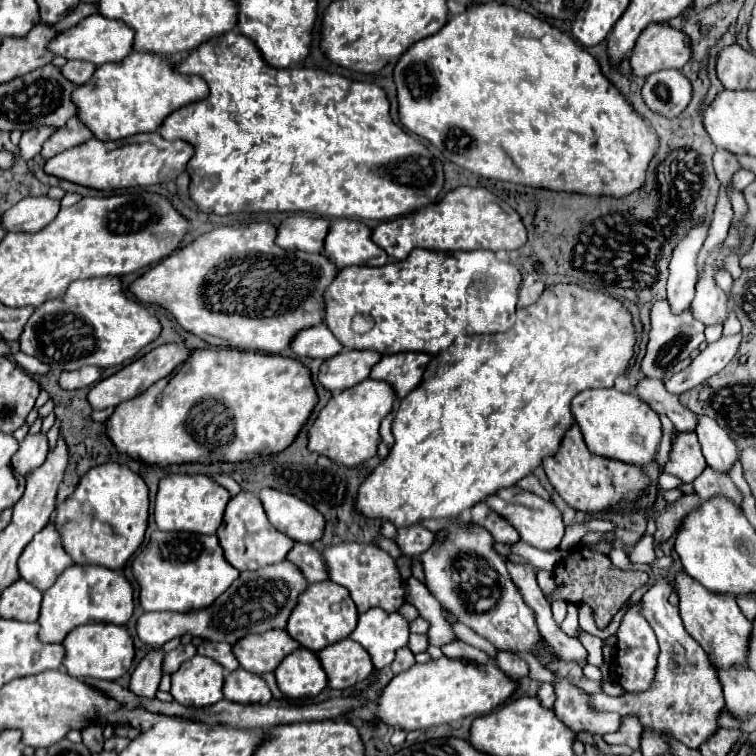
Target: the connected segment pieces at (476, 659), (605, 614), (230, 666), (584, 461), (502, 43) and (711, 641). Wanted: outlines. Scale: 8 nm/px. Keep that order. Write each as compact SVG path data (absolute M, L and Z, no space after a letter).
M454 641L446 647L442 647L444 655L450 657L450 659L464 659L464 661L470 661L470 663L476 663L476 665L486 665L488 663L488 655L472 645L466 645L462 641Z
M572 547L568 557L560 559L556 569L554 569L554 583L556 589L554 593L546 595L548 603L554 601L566 601L566 603L574 603L574 605L590 605L594 611L594 621L598 629L606 629L608 623L612 621L612 617L616 615L616 611L626 605L626 601L630 599L630 595L648 581L648 573L642 569L636 571L622 571L618 569L608 555L590 549L590 547Z
M202 641L202 645L198 647L198 655L212 657L214 661L220 661L220 665L224 665L226 671L234 671L240 667L238 659L232 653L232 645L228 645L228 643L212 645L212 641Z
M572 425L560 443L560 449L554 457L544 459L542 463L548 481L556 489L556 493L574 509L586 511L586 513L596 513L604 509L616 509L616 507L630 507L636 509L634 499L642 491L648 489L648 477L642 473L638 465L614 461L608 457L600 457L588 451L584 445L582 433L578 425Z
M480 3L476 7L468 7L464 13L450 15L448 23L434 35L420 39L416 45L412 45L396 63L394 67L394 85L398 95L398 119L400 123L428 139L434 147L438 147L446 159L452 163L488 177L488 179L500 179L500 181L512 181L522 183L530 187L548 187L548 189L560 189L560 191L578 191L578 193L608 193L612 197L624 197L644 183L644 169L648 167L648 159L652 159L652 153L656 153L656 133L650 133L646 123L636 115L636 111L630 107L630 103L618 93L618 89L608 83L608 79L602 75L598 61L578 43L574 43L566 33L558 31L550 23L514 9L512 5L504 3Z
M678 571L674 575L674 591L680 599L680 617L684 621L684 627L700 645L704 645L704 651L708 653L710 661L716 667L730 667L730 665L748 665L748 637L752 631L752 623L742 615L740 607L736 605L736 599L730 593L714 593L700 585L694 577L690 577L684 571Z

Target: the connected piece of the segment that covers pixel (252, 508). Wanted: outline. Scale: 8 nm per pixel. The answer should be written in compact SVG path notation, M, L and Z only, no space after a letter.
M238 493L230 499L224 511L224 521L216 533L220 537L220 545L224 549L224 555L228 557L228 563L236 567L238 571L256 571L264 565L272 565L278 561L284 561L288 551L292 549L294 541L274 529L264 513L264 507L260 499L252 493Z

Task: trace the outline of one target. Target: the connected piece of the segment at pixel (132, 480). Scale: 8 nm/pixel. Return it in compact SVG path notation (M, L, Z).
M106 463L92 467L80 479L76 491L64 503L56 505L54 525L74 563L122 569L144 541L148 525L148 487L144 479L126 465Z

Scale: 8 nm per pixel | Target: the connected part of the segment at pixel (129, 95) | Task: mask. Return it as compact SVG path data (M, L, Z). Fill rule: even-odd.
M134 51L118 63L96 67L90 83L72 91L76 117L98 141L118 141L138 133L158 131L170 111L204 97L208 97L208 85L200 77L180 75L162 57Z

